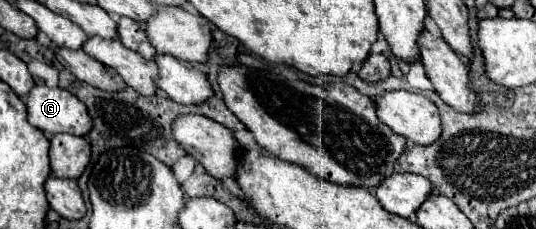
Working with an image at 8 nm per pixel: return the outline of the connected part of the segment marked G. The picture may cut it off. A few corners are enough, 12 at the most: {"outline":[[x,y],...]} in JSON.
{"outline":[[36,84],[28,122],[48,138],[86,136],[90,114],[68,90]]}

